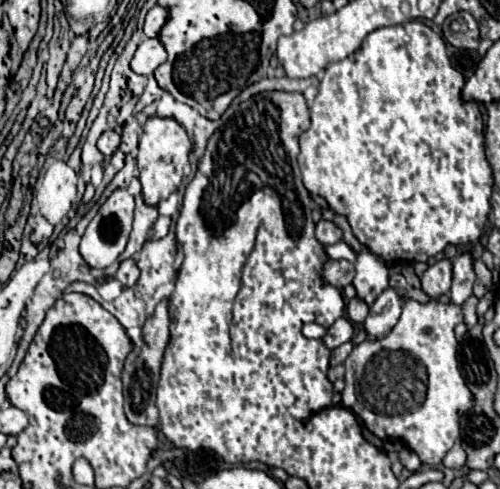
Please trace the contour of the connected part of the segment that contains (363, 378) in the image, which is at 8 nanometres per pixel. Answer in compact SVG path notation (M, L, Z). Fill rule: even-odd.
M406 300L402 306L402 316L392 332L382 340L366 340L358 344L344 362L346 388L342 390L342 404L350 408L374 436L380 440L394 438L402 442L430 466L440 464L444 454L454 446L460 434L460 416L474 404L456 360L458 340L454 336L454 326L462 320L462 308L456 304L442 304L438 300L420 304L416 300Z

